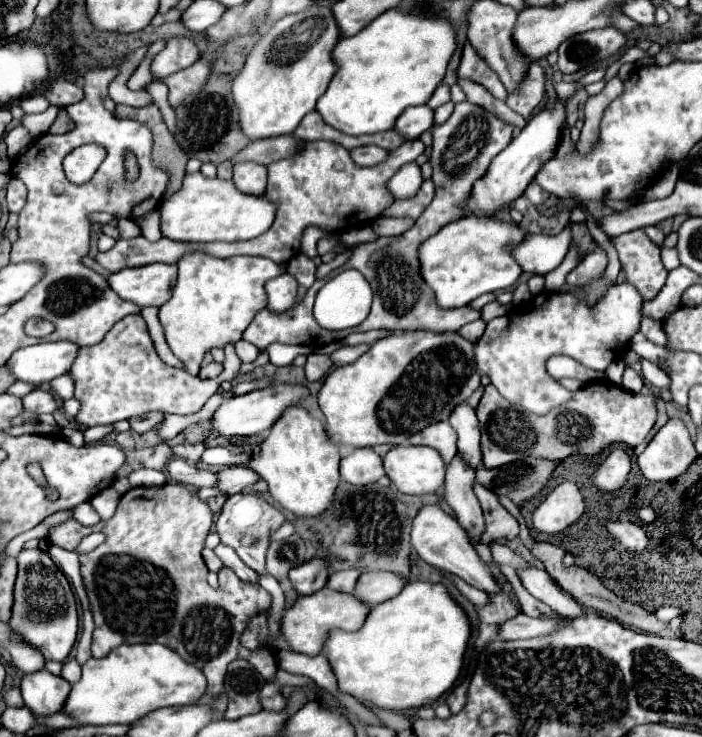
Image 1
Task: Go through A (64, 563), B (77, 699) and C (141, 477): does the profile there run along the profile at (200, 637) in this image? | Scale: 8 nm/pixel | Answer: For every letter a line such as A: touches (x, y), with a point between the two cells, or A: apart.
A: touches (63, 548)
B: touches (164, 645)
C: touches (150, 486)

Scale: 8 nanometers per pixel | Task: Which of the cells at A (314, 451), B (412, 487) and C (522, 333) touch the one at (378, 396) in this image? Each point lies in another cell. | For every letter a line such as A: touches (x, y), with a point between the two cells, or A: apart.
A: touches (329, 435)
B: touches (400, 444)
C: touches (475, 360)

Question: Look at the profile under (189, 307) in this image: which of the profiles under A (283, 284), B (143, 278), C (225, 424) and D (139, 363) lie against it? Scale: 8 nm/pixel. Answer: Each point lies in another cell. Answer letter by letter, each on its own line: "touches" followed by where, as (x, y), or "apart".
A: touches (266, 284)
B: touches (172, 288)
C: apart
D: touches (190, 373)

